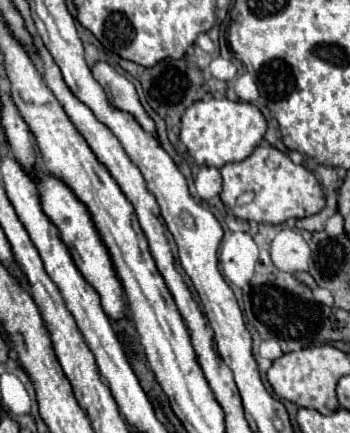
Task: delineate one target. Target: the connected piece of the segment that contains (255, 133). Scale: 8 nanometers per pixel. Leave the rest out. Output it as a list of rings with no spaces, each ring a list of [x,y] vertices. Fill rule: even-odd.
[[[204,97],[185,110],[179,140],[187,146],[197,166],[221,168],[223,164],[245,160],[261,142],[265,130],[267,122],[257,106],[249,102],[231,102],[227,98]]]

